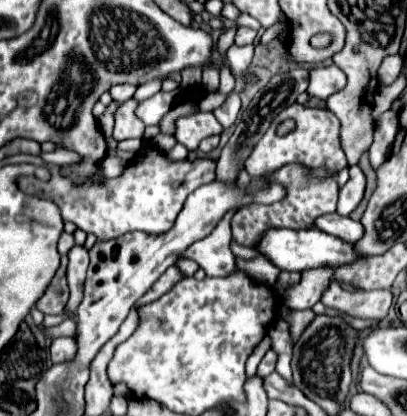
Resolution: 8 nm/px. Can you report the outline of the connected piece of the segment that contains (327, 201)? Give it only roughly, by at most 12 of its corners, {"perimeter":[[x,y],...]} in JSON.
{"perimeter":[[302,164],[272,174],[288,196],[232,216],[236,242],[254,246],[270,228],[310,228],[334,212],[336,180]]}

